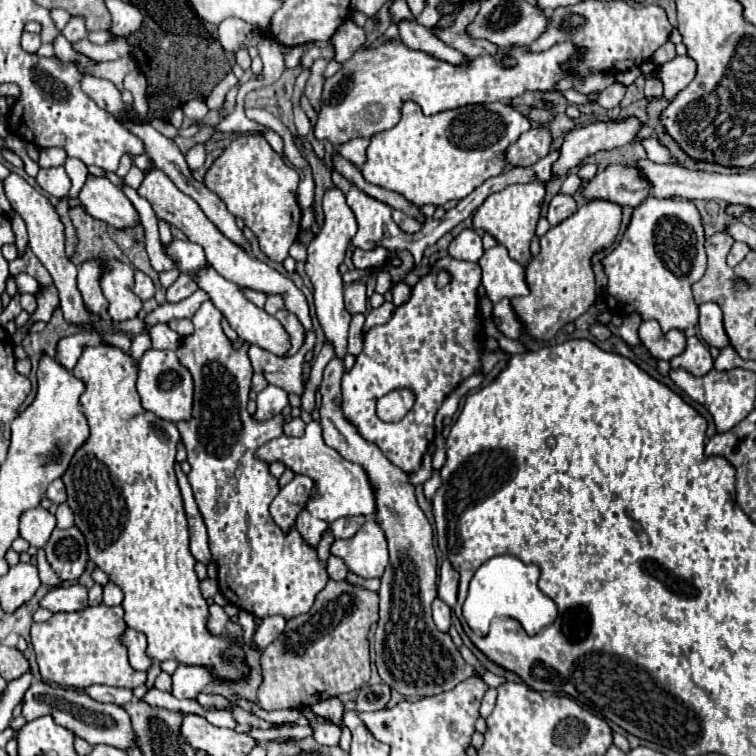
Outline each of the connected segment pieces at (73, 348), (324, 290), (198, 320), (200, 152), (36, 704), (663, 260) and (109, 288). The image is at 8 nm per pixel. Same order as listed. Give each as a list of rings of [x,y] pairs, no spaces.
[[[81,331],[81,333],[75,333],[75,335],[69,335],[69,337],[63,337],[59,339],[57,343],[57,361],[67,369],[67,371],[73,371],[77,359],[81,357],[81,351],[89,345],[97,345],[97,343],[103,343],[99,333],[89,333],[89,331]]]
[[[331,187],[325,191],[323,197],[323,227],[319,231],[319,235],[315,235],[315,239],[309,243],[307,247],[307,275],[313,283],[313,297],[315,297],[315,315],[317,321],[325,333],[325,339],[333,345],[335,349],[335,357],[339,357],[341,361],[347,355],[347,331],[349,331],[349,323],[351,323],[351,315],[347,313],[345,305],[343,305],[343,281],[341,281],[341,273],[339,273],[339,265],[343,263],[345,251],[349,241],[353,239],[353,235],[357,233],[357,221],[355,215],[351,213],[349,205],[345,203],[345,193],[339,187]]]
[[[205,301],[193,315],[195,333],[185,337],[179,347],[179,361],[191,371],[195,381],[195,401],[191,421],[179,421],[177,429],[187,447],[187,461],[191,465],[189,483],[193,487],[195,501],[203,515],[209,533],[209,549],[219,565],[219,589],[239,609],[253,613],[255,617],[283,615],[287,619],[303,615],[311,609],[315,595],[327,585],[327,569],[317,561],[315,549],[303,545],[297,529],[285,535],[269,515],[269,503],[273,501],[273,489],[279,489],[277,479],[269,473],[269,465],[255,461],[253,453],[263,441],[283,435],[283,417],[271,421],[255,421],[247,413],[247,399],[251,389],[251,363],[247,357],[247,345],[243,349],[231,349],[229,339],[221,329],[221,311]]]
[[[197,143],[197,145],[193,145],[189,151],[187,151],[187,165],[189,165],[189,169],[193,171],[193,169],[197,169],[197,167],[201,167],[203,165],[203,161],[205,161],[205,143]]]
[[[35,681],[23,695],[23,711],[17,719],[11,721],[11,727],[15,731],[19,731],[27,721],[43,717],[43,715],[51,715],[55,719],[57,725],[69,729],[75,737],[85,739],[89,745],[113,745],[119,749],[129,749],[129,747],[137,747],[137,735],[131,723],[129,713],[119,707],[119,705],[103,705],[93,701],[91,697],[87,697],[83,691],[75,691],[75,689],[63,689],[63,687],[53,687],[49,683],[43,681]]]
[[[647,197],[631,217],[631,223],[627,225],[627,231],[623,233],[619,245],[601,261],[605,275],[609,279],[607,285],[607,307],[615,315],[629,315],[639,313],[643,319],[657,319],[663,333],[669,329],[687,329],[697,325],[697,305],[693,301],[691,285],[697,283],[707,267],[707,253],[705,253],[705,231],[703,231],[703,219],[699,209],[693,201],[683,199],[657,199]]]
[[[105,261],[107,271],[101,277],[103,295],[109,301],[109,317],[113,321],[135,319],[143,307],[143,301],[133,291],[133,267],[121,261]]]

